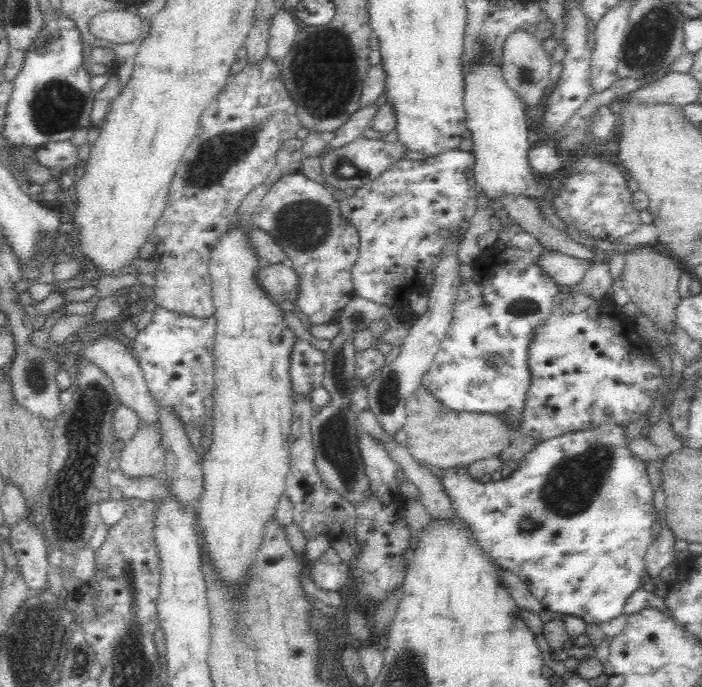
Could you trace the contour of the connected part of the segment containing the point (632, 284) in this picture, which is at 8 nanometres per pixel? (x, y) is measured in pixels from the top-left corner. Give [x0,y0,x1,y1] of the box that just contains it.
[619,246,682,336]

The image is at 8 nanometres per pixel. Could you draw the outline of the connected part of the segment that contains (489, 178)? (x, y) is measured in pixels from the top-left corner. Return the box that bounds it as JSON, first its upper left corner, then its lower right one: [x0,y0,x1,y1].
[462,63,539,221]

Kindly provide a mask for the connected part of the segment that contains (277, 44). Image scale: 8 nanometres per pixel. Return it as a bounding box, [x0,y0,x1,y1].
[267,6,298,63]

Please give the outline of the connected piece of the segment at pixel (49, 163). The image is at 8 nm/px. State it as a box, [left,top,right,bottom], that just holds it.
[34,139,78,173]

